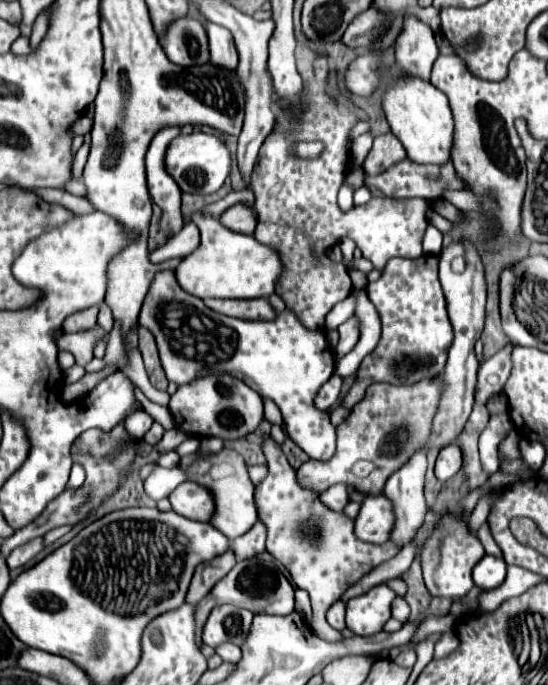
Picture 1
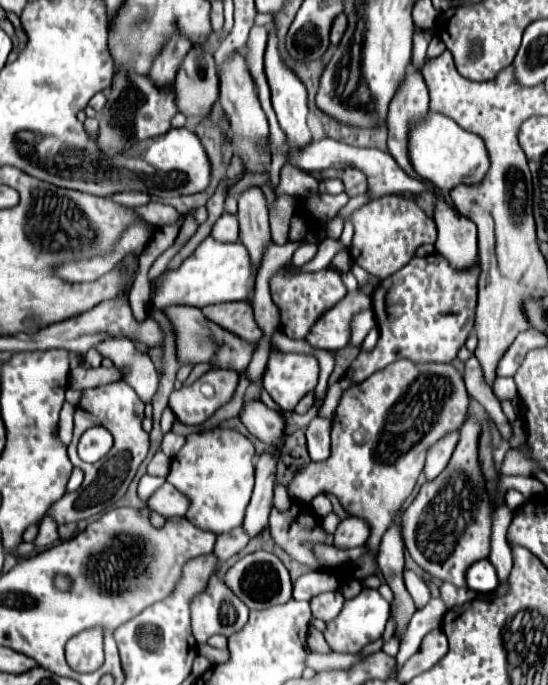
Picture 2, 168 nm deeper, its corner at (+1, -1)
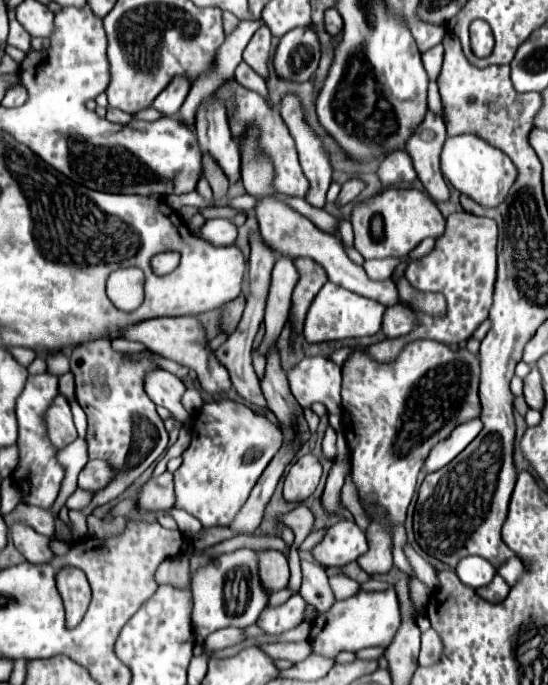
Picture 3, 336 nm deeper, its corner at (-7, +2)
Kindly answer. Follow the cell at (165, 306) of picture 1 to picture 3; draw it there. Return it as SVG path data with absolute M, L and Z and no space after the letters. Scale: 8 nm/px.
M306 357L288 371L288 383L294 399L308 407L312 403L326 405L328 413L340 413L340 367L326 357Z

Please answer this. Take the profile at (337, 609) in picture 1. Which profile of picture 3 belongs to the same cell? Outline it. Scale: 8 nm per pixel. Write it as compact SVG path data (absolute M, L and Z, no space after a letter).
M300 561L300 565L302 565L300 595L304 597L306 603L314 605L320 613L328 611L334 603L334 595L332 595L332 589L328 585L326 569L312 563L312 561Z

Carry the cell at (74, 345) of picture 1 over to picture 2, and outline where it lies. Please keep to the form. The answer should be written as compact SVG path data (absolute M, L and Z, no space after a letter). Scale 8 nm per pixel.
M128 336L108 338L94 346L102 356L110 358L114 366L126 368L124 382L130 384L142 402L150 402L158 390L158 370L152 364L148 354L140 354L134 348L134 342Z

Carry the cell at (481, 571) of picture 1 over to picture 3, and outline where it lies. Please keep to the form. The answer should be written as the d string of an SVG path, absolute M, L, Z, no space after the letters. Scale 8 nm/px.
M466 557L458 563L456 575L460 577L460 581L464 585L478 589L478 587L484 587L492 581L492 577L496 575L496 569L492 567L492 563L488 563L482 557Z

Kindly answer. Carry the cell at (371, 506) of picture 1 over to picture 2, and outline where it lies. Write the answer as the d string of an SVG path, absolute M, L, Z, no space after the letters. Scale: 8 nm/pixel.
M348 516L336 528L334 540L336 540L336 546L340 546L340 548L356 548L356 546L364 546L368 542L368 534L370 534L368 522L360 520L356 516Z

